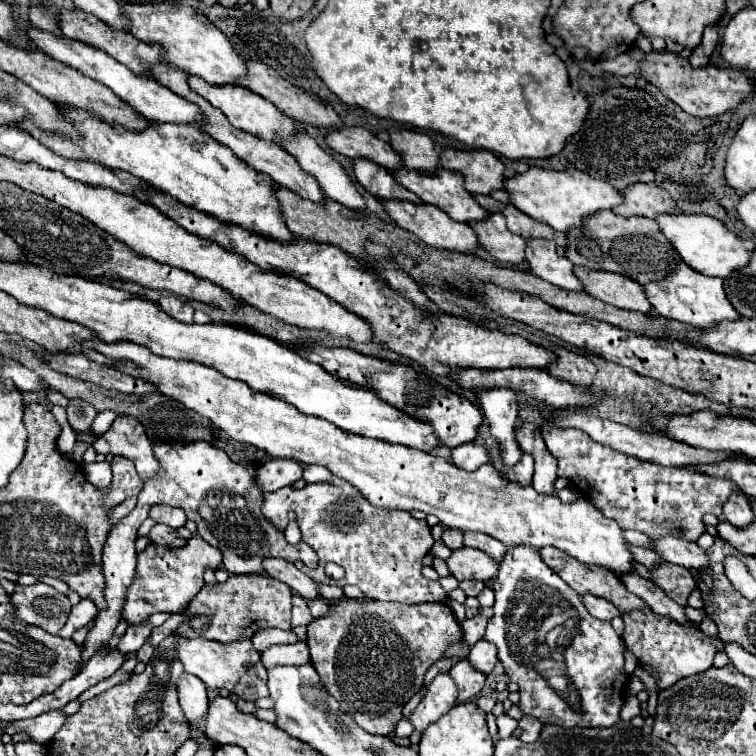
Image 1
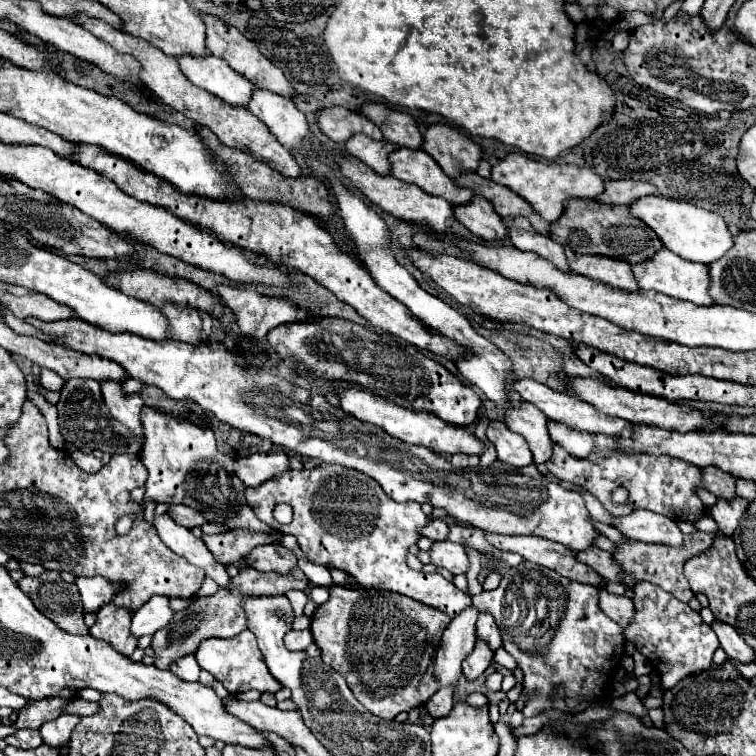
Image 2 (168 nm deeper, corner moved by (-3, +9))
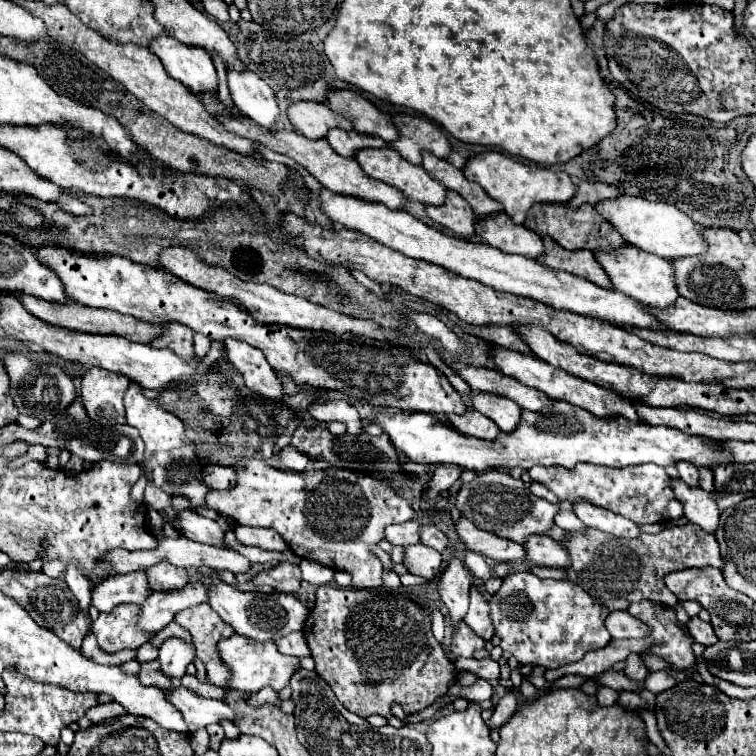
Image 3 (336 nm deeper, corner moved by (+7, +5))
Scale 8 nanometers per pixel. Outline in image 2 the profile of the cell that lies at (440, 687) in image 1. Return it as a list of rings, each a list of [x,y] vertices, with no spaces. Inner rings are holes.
[[[474,605],[466,607],[458,617],[450,621],[442,635],[442,647],[436,655],[434,671],[444,685],[454,685],[462,673],[460,663],[474,649],[476,643],[476,619],[478,609]]]

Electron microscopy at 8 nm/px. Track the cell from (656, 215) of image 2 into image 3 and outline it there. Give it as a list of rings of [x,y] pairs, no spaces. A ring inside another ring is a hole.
[[[620,195],[616,199],[600,201],[596,209],[612,221],[612,225],[620,231],[624,241],[628,241],[634,247],[640,247],[648,253],[654,253],[664,259],[680,259],[680,257],[692,257],[706,253],[706,241],[702,235],[702,229],[676,205],[664,203],[664,201],[648,201],[642,197],[632,197],[632,195]]]

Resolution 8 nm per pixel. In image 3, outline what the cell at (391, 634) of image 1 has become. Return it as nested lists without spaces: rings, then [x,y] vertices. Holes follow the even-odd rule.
[[[332,585],[316,589],[316,605],[304,623],[304,637],[316,661],[316,673],[328,681],[338,701],[360,717],[392,717],[392,705],[398,703],[404,713],[420,713],[448,691],[454,681],[454,663],[446,657],[430,629],[430,615],[406,595],[388,591],[350,591]]]

